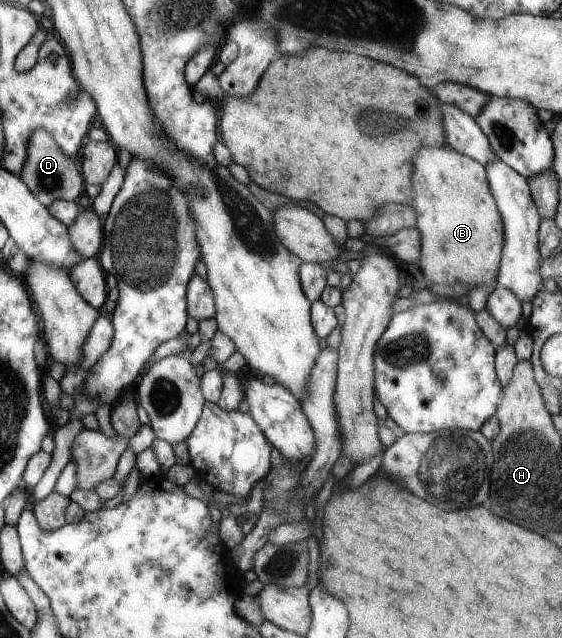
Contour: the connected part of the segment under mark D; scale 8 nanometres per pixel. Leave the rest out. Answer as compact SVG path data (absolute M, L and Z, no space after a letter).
M36 128L29 135L27 158L22 166L20 179L44 205L50 205L57 199L78 201L84 194L85 182L79 159L69 156L46 128Z

